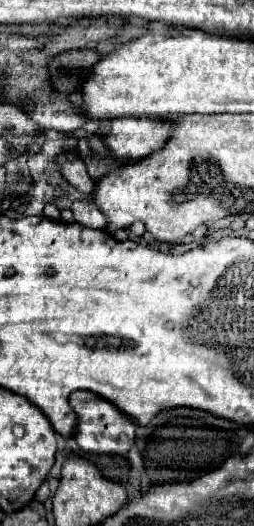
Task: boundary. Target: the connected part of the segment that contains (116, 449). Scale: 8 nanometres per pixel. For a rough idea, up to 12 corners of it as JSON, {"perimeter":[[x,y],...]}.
{"perimeter":[[70,394],[80,450],[126,456],[136,428],[110,402]]}

